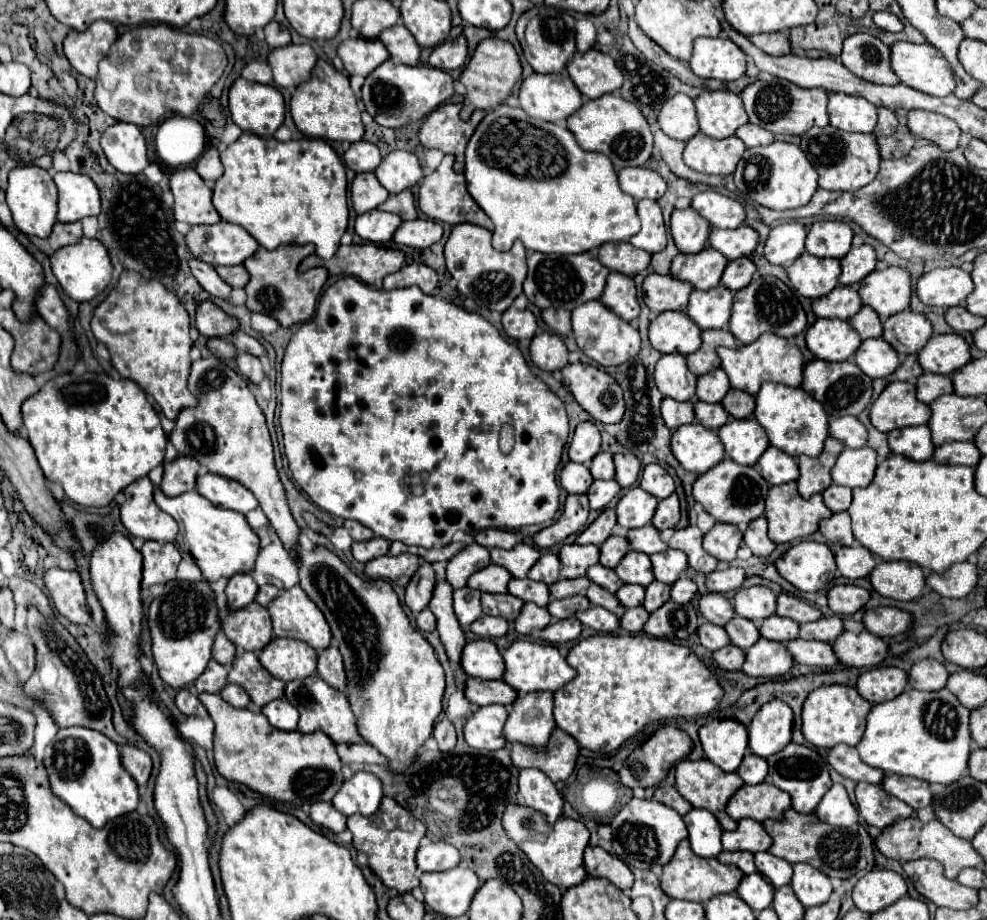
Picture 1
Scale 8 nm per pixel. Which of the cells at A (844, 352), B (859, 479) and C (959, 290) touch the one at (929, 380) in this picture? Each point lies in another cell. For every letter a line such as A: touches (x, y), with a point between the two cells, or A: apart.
A: apart
B: apart
C: apart

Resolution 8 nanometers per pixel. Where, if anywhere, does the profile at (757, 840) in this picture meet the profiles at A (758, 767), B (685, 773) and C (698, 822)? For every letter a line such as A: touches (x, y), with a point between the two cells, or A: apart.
A: apart
B: touches (734, 829)
C: touches (720, 841)

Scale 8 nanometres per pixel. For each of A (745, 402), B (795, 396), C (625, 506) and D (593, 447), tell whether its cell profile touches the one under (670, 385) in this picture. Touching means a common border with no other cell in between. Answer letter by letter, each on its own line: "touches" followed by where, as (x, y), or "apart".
A: apart
B: apart
C: apart
D: apart

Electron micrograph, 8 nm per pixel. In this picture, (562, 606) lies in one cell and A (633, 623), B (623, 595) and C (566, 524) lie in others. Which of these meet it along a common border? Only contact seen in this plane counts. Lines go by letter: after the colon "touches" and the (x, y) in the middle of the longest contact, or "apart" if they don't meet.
A: apart
B: apart
C: apart

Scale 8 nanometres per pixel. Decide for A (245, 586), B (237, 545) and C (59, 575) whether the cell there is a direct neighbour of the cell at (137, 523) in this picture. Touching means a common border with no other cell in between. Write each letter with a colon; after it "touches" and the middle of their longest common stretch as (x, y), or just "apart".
A: apart
B: touches (167, 513)
C: apart

